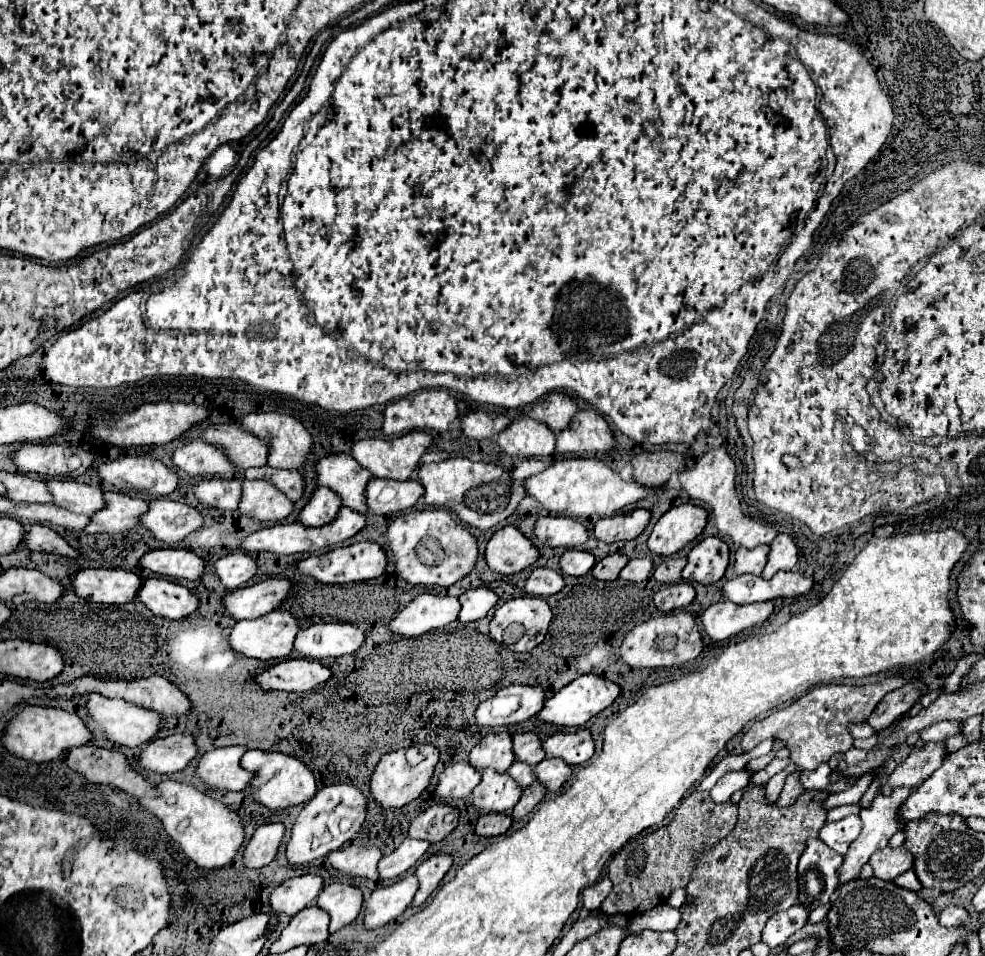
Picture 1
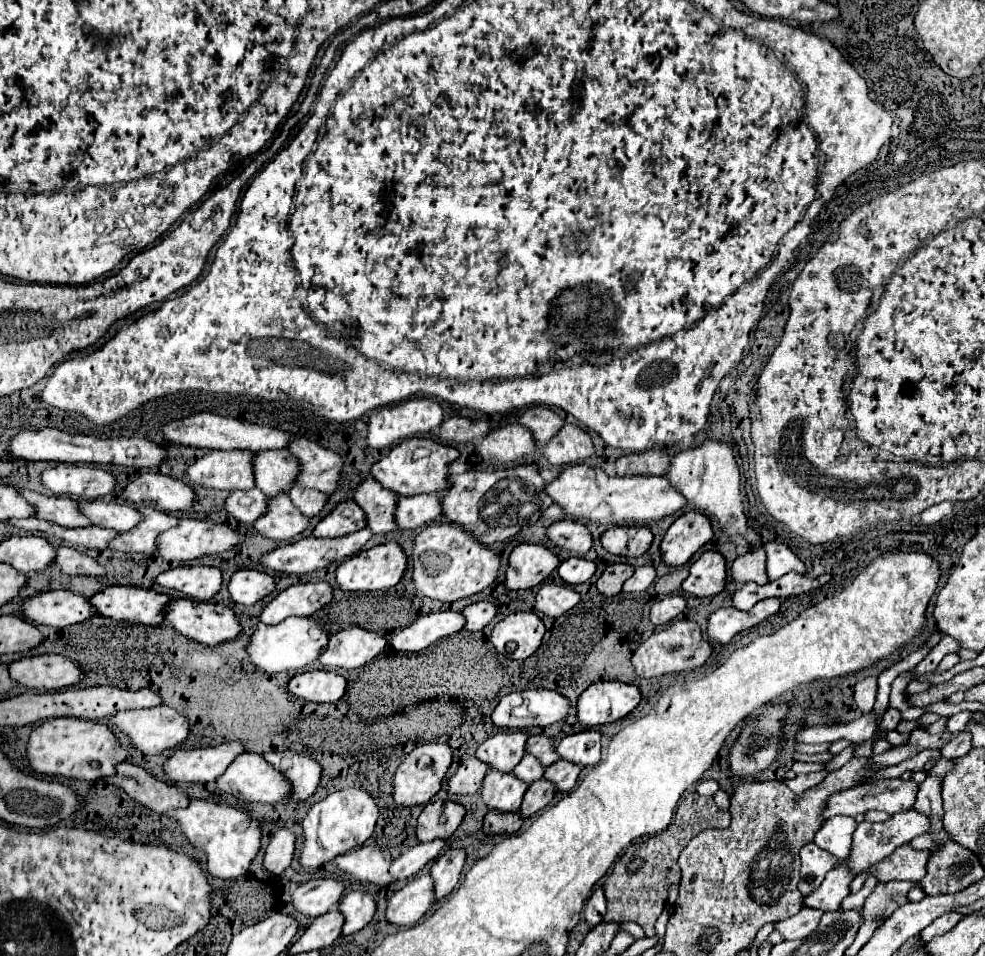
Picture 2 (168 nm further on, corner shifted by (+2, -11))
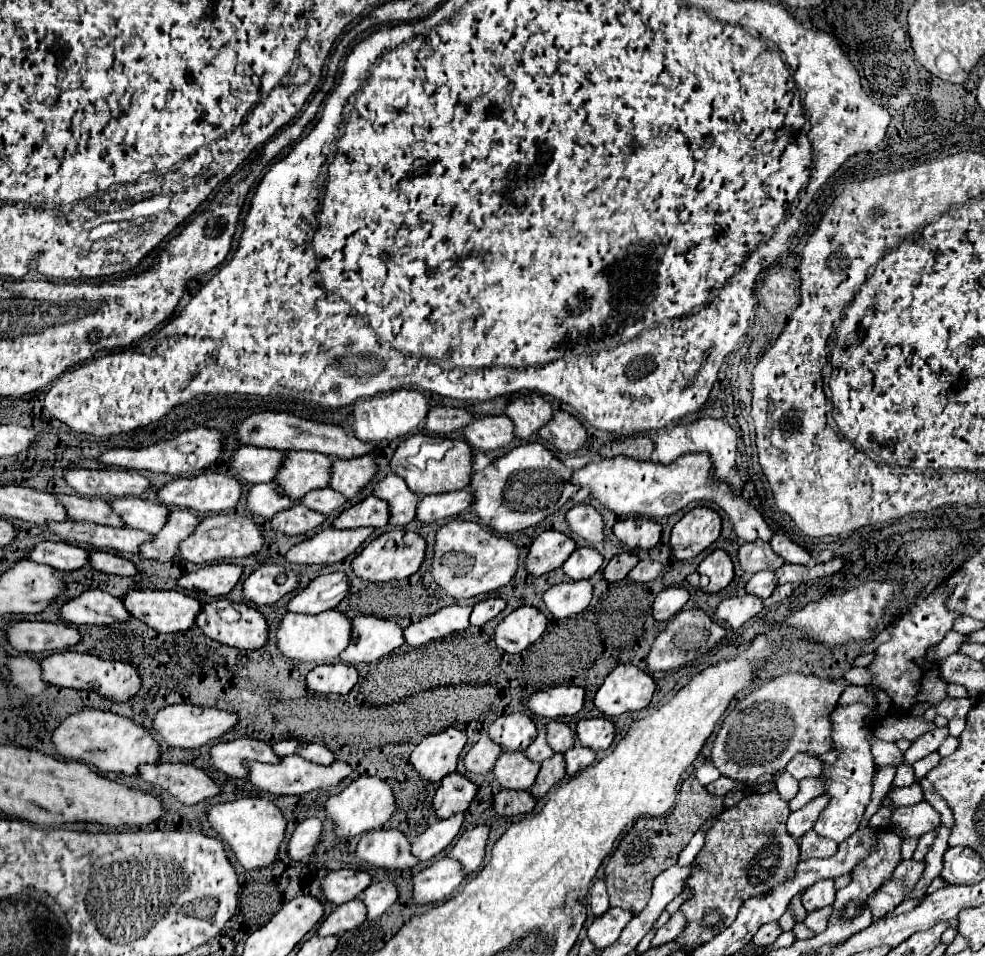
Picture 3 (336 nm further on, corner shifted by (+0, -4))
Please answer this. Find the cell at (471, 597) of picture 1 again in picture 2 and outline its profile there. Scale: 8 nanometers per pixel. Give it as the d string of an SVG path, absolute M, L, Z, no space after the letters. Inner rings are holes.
M479 601L479 603L471 603L463 609L463 617L465 617L465 631L481 631L493 617L495 617L497 609L493 603L489 601Z

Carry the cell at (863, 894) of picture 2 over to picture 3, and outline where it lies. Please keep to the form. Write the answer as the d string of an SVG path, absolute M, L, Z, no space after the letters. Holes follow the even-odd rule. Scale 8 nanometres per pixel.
M919 802L913 806L903 806L893 810L891 830L895 830L900 838L921 838L925 832L937 828L941 824L941 816L929 802Z

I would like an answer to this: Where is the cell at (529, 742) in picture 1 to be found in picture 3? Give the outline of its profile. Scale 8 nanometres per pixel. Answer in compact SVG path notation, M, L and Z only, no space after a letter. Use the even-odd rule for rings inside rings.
M549 722L547 724L547 742L553 752L565 752L575 746L575 732L565 722Z

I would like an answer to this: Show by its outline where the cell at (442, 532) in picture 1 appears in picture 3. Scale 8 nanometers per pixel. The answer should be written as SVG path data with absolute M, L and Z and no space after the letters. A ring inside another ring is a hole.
M455 520L439 528L433 556L435 582L455 600L473 598L507 586L519 566L519 548L509 538L499 538L477 522Z

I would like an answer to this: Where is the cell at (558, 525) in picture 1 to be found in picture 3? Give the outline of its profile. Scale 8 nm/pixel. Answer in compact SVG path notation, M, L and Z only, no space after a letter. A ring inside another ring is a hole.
M577 504L567 512L567 522L575 534L585 538L589 544L597 544L605 538L603 516L591 504Z

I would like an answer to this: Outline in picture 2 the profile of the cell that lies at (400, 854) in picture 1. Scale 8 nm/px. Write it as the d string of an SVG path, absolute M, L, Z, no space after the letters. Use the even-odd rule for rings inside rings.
M435 839L431 843L419 843L415 847L411 847L409 851L405 851L401 857L397 857L391 863L391 875L397 877L397 881L405 881L411 879L413 875L417 875L431 859L435 859L441 851L443 851L445 841Z

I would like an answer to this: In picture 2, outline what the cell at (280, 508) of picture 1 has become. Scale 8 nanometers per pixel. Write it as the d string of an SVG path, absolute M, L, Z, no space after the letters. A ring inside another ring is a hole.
M279 493L279 497L269 497L267 501L267 513L259 517L259 521L253 523L253 527L269 539L275 541L289 541L297 537L305 527L309 525L309 519L295 509L287 493Z

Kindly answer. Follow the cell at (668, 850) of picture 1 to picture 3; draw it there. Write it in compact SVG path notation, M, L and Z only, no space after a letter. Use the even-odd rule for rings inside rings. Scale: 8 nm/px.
M689 776L681 782L677 802L669 814L663 814L663 818L639 818L633 828L621 838L617 850L611 854L607 866L605 866L605 882L607 882L607 892L611 898L611 906L619 908L629 908L633 914L641 912L651 894L653 880L657 874L667 870L669 866L677 864L677 858L681 850L687 846L695 830L705 822L709 816L721 814L723 808L723 798L721 796L711 796L705 786L697 782L695 776ZM649 840L653 840L651 850L649 850Z

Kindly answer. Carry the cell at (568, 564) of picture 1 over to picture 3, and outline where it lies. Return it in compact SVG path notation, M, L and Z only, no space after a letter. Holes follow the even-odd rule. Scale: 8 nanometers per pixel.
M583 546L577 548L561 568L571 580L587 580L601 568L601 564L603 556L595 548Z

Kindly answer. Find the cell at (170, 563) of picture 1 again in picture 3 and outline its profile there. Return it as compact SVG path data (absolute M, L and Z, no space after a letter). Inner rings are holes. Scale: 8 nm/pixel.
M213 564L213 566L205 566L197 572L191 572L183 578L179 578L179 586L185 590L191 590L191 592L199 590L209 596L221 598L235 588L241 574L243 574L243 566Z

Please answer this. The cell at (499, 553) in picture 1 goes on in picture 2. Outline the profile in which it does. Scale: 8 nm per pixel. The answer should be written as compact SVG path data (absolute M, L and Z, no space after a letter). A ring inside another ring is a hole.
M521 543L509 555L509 565L503 583L511 591L531 589L543 579L547 579L559 563L559 557L547 547Z

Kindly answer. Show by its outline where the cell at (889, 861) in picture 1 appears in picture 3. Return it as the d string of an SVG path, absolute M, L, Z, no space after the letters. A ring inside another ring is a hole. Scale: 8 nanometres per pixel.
M931 830L931 832L927 832L927 834L923 834L923 836L919 838L917 850L915 850L915 854L913 854L913 858L915 858L915 860L923 860L923 858L925 858L925 854L931 850L931 844L933 844L935 836L937 836L937 832L935 832L935 830Z

